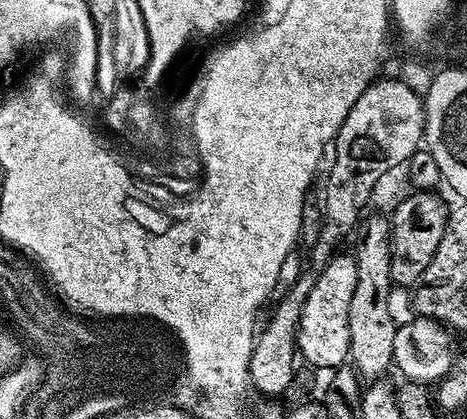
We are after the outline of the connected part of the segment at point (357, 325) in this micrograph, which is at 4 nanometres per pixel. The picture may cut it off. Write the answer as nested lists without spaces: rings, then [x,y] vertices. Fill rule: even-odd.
[[[367,215],[364,223],[357,229],[353,237],[352,255],[356,262],[356,291],[352,294],[352,302],[348,305],[348,334],[350,335],[349,363],[363,381],[373,382],[387,375],[394,363],[394,329],[396,320],[390,317],[390,225],[385,215]]]

